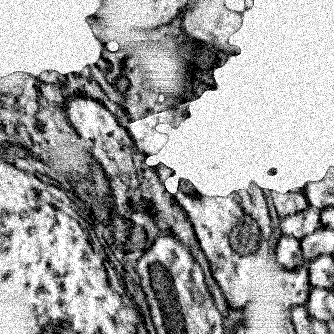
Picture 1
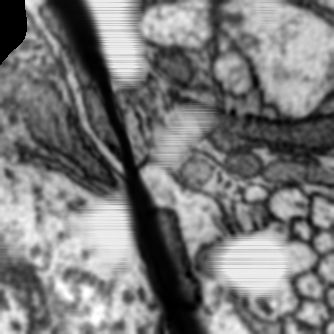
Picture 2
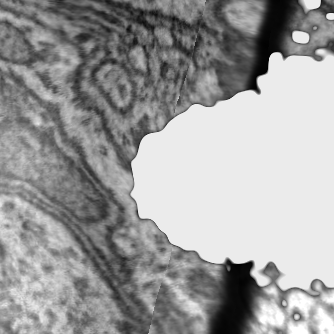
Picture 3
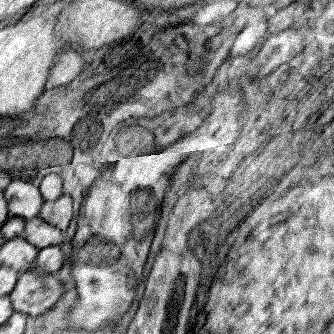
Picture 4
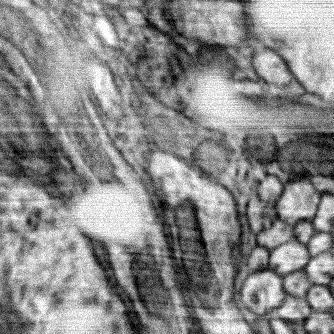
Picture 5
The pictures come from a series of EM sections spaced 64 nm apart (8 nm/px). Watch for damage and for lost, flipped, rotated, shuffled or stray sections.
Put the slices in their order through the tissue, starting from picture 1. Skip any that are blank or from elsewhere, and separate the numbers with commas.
1, 4, 3, 2, 5

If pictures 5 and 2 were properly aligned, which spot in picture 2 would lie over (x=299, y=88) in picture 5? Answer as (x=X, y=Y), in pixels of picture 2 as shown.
(x=256, y=98)

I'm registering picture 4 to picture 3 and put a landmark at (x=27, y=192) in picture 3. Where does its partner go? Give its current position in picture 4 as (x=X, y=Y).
(x=285, y=180)

